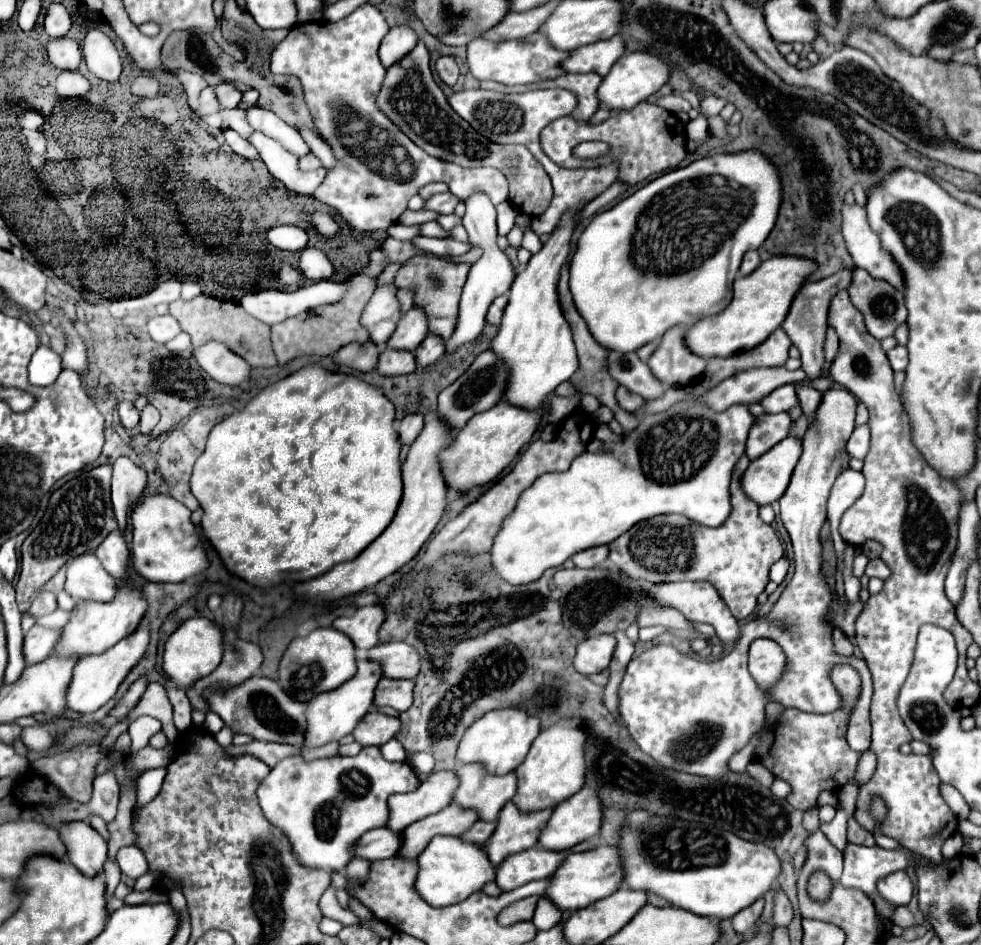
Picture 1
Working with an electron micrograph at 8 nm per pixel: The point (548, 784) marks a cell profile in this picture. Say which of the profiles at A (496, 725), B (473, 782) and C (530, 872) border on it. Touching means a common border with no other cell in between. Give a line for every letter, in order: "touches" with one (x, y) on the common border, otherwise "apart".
A: touches (527, 751)
B: touches (516, 785)
C: apart

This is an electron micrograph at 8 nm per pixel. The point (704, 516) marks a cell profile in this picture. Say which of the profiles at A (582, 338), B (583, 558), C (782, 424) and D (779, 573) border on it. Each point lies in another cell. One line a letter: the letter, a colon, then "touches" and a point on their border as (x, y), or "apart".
A: touches (632, 430)
B: touches (589, 548)
C: touches (748, 434)
D: apart

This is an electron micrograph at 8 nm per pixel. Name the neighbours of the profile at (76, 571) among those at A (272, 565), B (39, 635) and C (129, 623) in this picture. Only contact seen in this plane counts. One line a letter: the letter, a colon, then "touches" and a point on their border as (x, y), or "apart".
A: apart
B: apart
C: touches (98, 601)

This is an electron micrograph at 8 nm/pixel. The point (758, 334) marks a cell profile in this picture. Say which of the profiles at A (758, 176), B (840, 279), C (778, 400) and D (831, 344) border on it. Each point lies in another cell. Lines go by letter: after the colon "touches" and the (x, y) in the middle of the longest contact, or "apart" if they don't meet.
A: touches (722, 310)
B: touches (791, 302)
C: apart
D: apart

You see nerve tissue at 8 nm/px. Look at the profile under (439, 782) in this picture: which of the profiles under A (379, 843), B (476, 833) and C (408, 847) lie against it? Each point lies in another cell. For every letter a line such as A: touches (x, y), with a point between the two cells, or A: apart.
A: touches (391, 829)
B: apart
C: touches (424, 816)

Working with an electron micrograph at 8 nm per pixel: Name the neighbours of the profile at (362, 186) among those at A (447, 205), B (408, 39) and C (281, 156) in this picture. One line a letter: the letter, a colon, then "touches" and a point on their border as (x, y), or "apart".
A: touches (453, 195)
B: touches (378, 50)
C: touches (321, 182)

